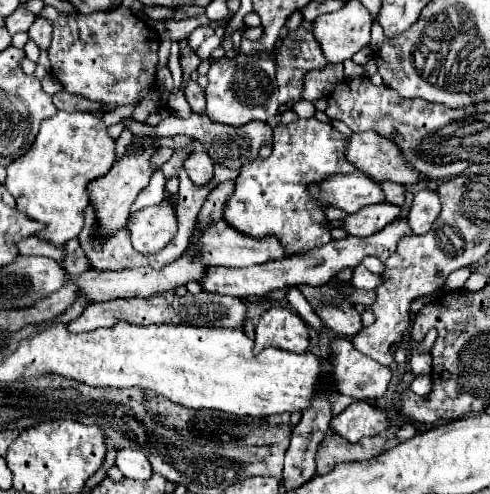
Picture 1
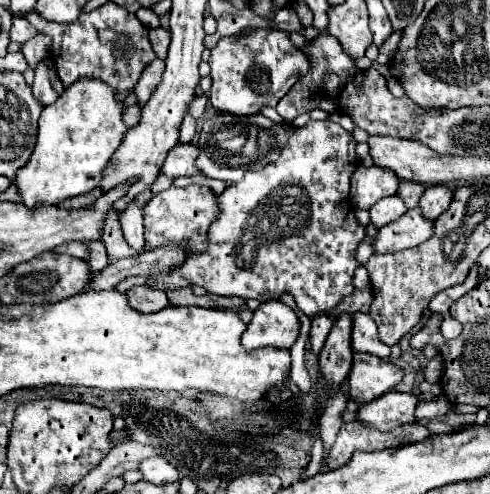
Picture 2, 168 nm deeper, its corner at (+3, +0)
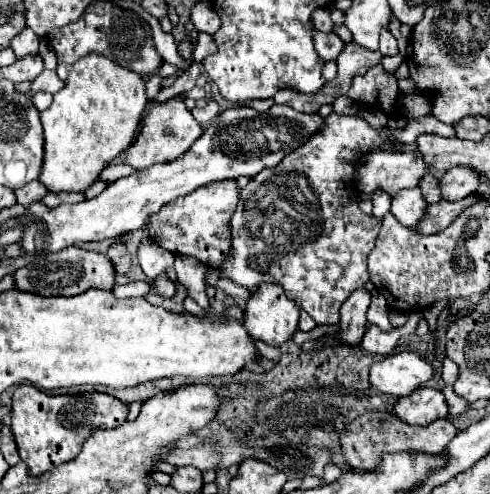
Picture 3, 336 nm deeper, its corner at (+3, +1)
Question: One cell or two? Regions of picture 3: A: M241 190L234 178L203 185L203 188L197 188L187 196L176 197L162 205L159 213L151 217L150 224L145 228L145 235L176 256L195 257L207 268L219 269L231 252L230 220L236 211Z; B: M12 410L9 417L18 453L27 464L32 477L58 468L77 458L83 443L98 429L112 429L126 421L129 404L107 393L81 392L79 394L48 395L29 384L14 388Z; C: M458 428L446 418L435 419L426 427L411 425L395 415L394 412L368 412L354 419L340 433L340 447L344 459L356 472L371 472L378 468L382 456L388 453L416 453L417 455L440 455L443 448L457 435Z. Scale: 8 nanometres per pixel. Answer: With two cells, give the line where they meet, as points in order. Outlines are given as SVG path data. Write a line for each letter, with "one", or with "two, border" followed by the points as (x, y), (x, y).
A: one
B: one
C: one

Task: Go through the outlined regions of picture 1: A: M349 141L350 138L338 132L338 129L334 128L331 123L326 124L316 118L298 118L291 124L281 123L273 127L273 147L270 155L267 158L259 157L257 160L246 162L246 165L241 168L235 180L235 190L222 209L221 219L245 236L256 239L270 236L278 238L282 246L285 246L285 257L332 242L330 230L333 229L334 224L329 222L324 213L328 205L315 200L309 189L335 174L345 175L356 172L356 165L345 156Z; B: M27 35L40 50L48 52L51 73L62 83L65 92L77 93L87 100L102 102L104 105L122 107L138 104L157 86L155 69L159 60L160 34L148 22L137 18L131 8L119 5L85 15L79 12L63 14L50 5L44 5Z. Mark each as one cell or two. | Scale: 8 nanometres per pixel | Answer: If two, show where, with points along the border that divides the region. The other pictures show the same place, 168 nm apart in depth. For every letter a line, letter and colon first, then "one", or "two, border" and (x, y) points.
A: one
B: two, border (37, 17), (45, 17), (52, 27), (51, 42), (47, 50)

